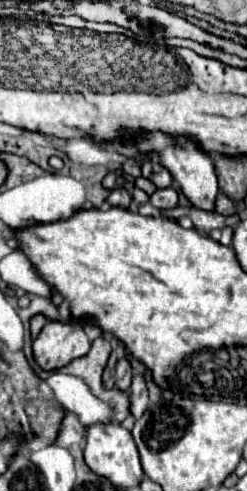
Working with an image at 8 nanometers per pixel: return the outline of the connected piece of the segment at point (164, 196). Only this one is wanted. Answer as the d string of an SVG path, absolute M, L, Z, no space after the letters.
M173 187L157 189L151 195L151 205L157 207L157 209L173 209L177 205L177 191Z

